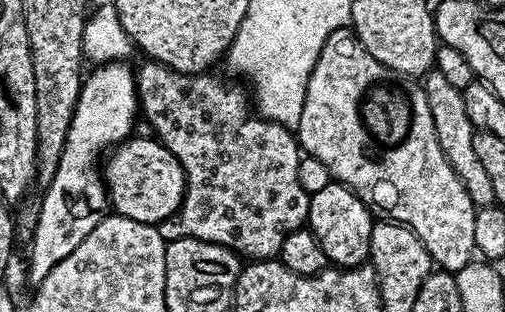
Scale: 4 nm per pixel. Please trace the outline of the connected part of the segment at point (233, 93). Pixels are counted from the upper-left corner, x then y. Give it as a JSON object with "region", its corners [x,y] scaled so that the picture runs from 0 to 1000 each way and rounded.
{"region":[[[303,196],[283,205],[269,228],[279,365],[285,381],[289,369],[307,420],[299,423],[356,516],[368,558],[368,615],[356,670],[311,718],[317,760],[331,772],[394,766],[444,785],[495,837],[545,827],[556,808],[562,760],[592,737],[614,696],[616,628],[594,593],[590,564],[600,487],[584,423],[505,362],[497,295],[477,263],[446,266],[424,234],[366,240]]]}

